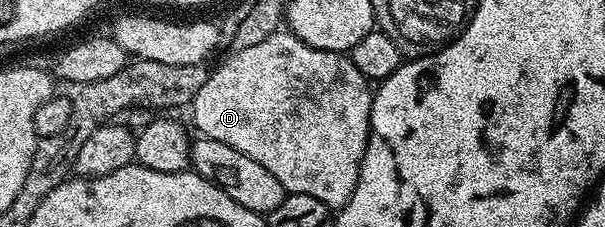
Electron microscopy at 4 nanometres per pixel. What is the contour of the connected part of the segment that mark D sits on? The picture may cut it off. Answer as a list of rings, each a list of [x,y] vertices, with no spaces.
[[[289,31],[268,35],[268,39],[260,39],[253,47],[229,54],[225,60],[219,69],[210,69],[210,78],[194,96],[192,110],[197,132],[232,147],[232,151],[240,151],[240,155],[248,155],[248,159],[256,159],[260,167],[280,179],[287,194],[312,195],[312,199],[320,199],[331,211],[346,205],[352,191],[356,191],[370,138],[374,94],[367,77],[356,71],[349,56],[308,46]]]

